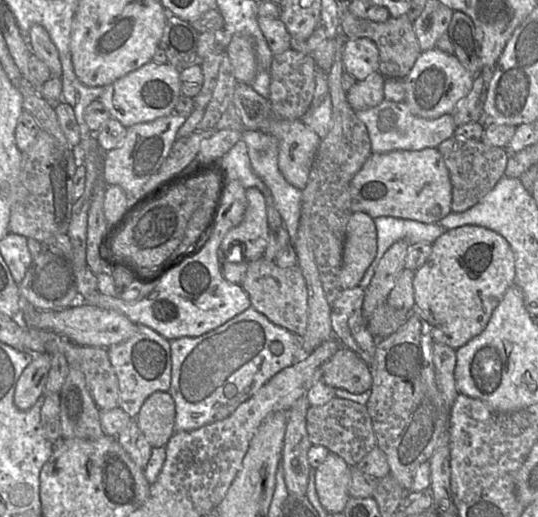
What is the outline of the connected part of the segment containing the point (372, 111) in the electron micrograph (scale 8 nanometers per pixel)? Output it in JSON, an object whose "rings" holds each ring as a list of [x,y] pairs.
{"rings":[[[384,99],[375,107],[355,112],[367,127],[371,142],[371,152],[376,154],[394,150],[416,151],[425,148],[437,148],[443,141],[454,136],[456,130],[451,114],[444,114],[435,119],[418,117],[410,111],[404,102]]]}

